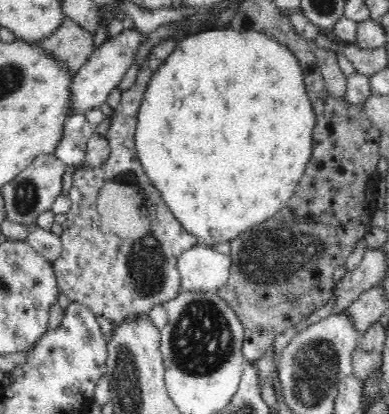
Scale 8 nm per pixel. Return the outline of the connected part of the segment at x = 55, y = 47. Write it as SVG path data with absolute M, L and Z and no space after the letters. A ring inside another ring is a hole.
M65 17L51 36L42 37L34 41L33 45L38 47L42 54L53 58L58 66L66 67L67 71L76 73L95 50L93 38L94 34Z

